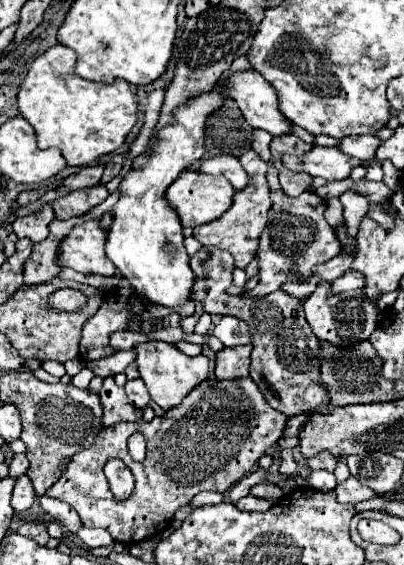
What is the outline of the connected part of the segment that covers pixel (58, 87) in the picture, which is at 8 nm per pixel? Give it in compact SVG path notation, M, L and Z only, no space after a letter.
M56 44L38 56L18 92L20 114L38 134L40 148L60 148L68 166L90 166L100 156L118 150L138 122L138 102L128 82L112 86L74 76L76 52Z

